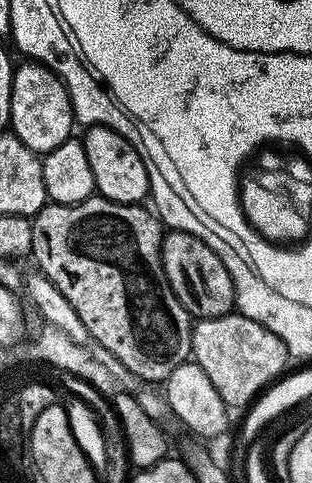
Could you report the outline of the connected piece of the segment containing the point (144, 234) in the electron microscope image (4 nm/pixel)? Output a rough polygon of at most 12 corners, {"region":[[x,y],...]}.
{"region":[[47,203],[32,257],[139,382],[190,357],[149,208]]}

